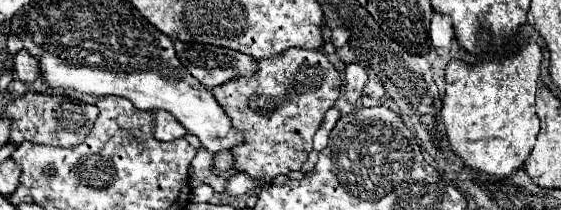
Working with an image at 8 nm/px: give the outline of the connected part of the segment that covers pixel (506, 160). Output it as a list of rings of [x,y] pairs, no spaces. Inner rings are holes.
[[[527,41],[521,51],[513,53],[511,57],[493,59],[479,65],[467,65],[459,59],[451,59],[445,69],[445,95],[443,95],[443,123],[447,127],[447,137],[453,147],[453,151],[475,171],[485,171],[493,177],[505,177],[517,171],[529,157],[529,151],[533,149],[537,131],[539,131],[539,119],[535,113],[535,91],[539,83],[539,67],[541,67],[543,55],[541,47],[535,41]]]

